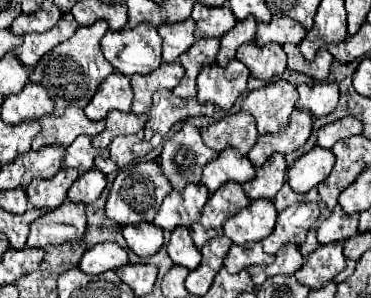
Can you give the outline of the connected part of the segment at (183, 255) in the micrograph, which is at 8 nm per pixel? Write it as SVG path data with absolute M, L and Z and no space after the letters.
M177 227L171 233L171 241L167 245L167 253L173 259L173 263L183 265L187 269L197 269L197 265L201 263L201 253L193 245L193 239L191 239L187 227Z

